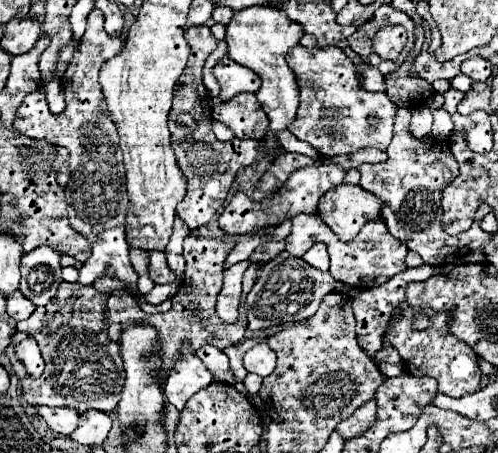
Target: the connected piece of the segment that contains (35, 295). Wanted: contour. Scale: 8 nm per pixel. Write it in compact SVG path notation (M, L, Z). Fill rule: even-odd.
M39 246L21 258L21 286L25 298L35 306L45 306L57 292L61 278L61 254L51 246Z

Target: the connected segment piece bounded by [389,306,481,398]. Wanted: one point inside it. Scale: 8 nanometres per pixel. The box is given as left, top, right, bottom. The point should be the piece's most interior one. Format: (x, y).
(434, 352)

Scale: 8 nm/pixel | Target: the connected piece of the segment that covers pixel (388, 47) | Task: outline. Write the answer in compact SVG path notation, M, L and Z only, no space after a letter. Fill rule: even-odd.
M385 26L373 36L373 52L379 58L395 60L399 58L403 46L407 44L407 30L403 26Z

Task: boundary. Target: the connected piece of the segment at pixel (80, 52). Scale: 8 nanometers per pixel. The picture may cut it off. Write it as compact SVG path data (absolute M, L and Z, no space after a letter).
M93 8L87 18L87 30L81 38L81 44L62 78L66 97L65 110L59 116L35 114L35 104L29 104L27 96L17 110L13 126L15 130L31 138L47 138L53 144L61 144L71 154L71 180L65 188L69 222L73 230L85 236L91 244L91 256L79 270L79 282L93 284L101 276L113 276L127 284L143 312L167 312L171 308L171 300L155 306L143 300L137 292L137 272L129 262L129 244L125 242L125 212L129 200L125 192L123 156L119 150L115 124L107 116L107 106L101 94L101 86L97 82L99 68L123 48L123 42L125 34L121 34L119 38L107 36L107 32L103 30L103 14L101 10Z

